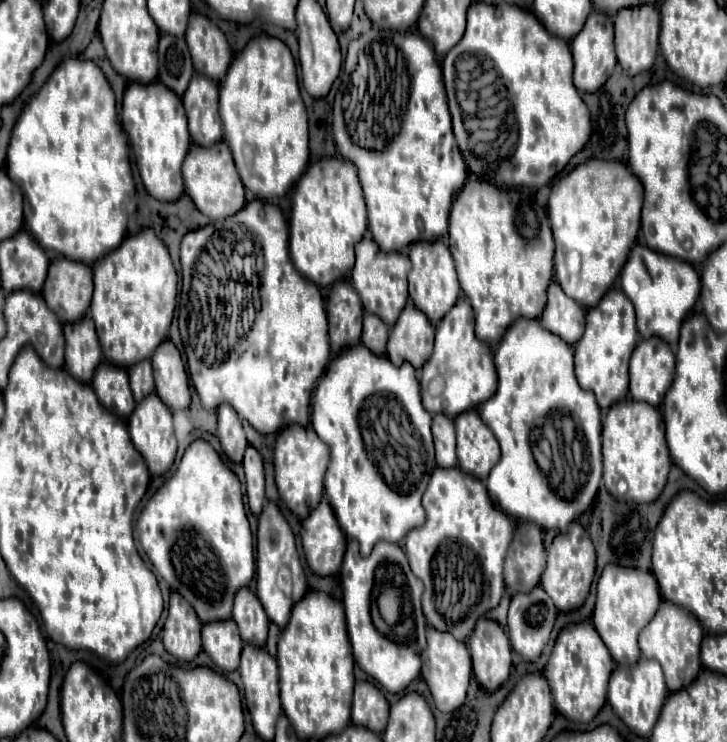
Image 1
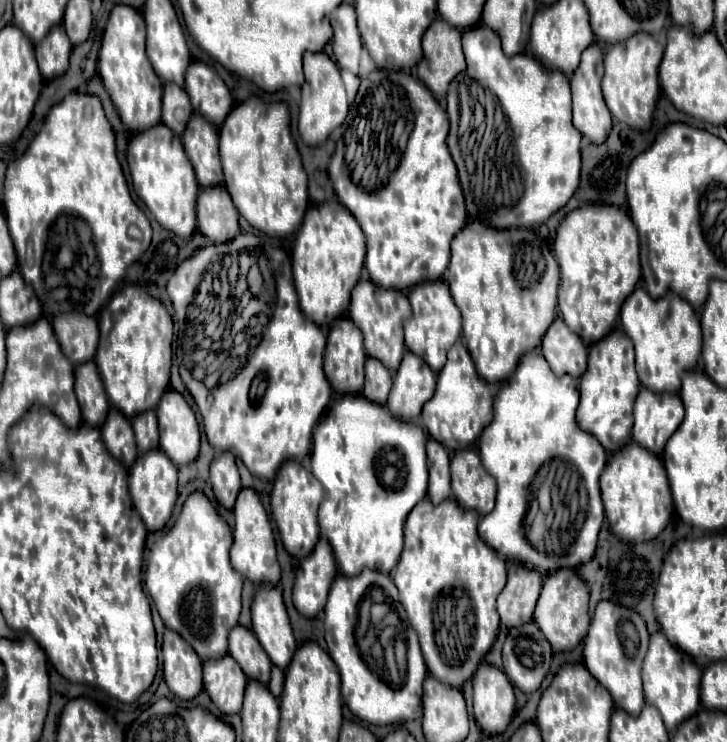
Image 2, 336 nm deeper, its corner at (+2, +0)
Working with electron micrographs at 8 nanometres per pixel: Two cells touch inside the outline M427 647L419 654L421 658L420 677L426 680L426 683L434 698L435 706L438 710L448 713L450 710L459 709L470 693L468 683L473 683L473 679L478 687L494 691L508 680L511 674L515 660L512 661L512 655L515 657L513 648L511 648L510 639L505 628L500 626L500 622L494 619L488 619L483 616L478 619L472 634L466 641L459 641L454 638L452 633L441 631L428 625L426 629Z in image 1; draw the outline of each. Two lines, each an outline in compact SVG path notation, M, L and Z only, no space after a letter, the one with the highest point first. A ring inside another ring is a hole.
M483 616L478 619L466 640L472 658L472 677L478 687L494 691L508 680L515 660L513 648L500 622Z
M428 625L426 629L426 637L428 638L427 647L419 654L421 658L420 677L426 680L438 710L448 713L450 710L459 709L471 691L471 689L468 690L470 679L473 683L472 658L466 641L459 641L452 633L441 631L431 625Z

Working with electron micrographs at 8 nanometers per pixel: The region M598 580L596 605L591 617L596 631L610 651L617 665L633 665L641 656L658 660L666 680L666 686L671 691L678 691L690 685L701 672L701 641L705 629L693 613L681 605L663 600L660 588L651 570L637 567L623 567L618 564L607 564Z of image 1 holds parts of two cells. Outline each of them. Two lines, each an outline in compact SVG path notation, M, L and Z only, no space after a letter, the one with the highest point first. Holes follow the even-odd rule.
M607 564L598 580L596 605L591 617L596 631L617 665L633 665L641 657L639 633L654 617L663 598L651 570Z
M662 600L654 617L640 630L638 641L641 656L658 660L669 692L686 688L701 672L701 641L705 633L693 613L666 600Z

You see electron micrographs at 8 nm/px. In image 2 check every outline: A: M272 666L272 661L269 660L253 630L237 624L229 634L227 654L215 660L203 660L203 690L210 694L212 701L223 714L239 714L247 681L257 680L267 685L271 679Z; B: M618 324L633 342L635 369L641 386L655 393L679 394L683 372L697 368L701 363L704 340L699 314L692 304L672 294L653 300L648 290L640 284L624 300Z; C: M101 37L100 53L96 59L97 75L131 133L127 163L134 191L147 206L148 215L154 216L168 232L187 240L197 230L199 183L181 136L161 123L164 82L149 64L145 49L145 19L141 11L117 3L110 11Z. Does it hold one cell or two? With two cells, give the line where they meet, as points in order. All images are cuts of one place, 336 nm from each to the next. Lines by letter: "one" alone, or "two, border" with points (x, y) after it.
A: two, border (227, 654), (232, 657), (249, 679)
B: one
C: two, border (160, 123), (148, 127), (144, 131), (131, 133)

